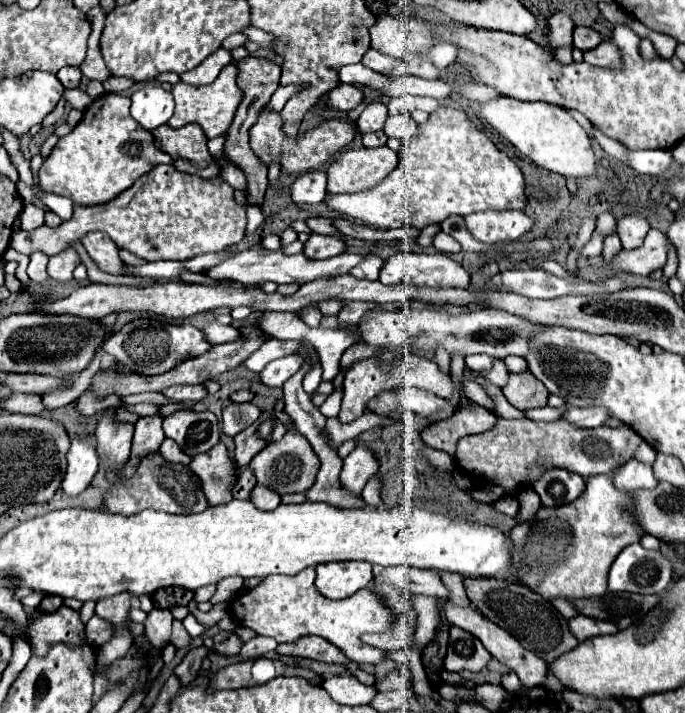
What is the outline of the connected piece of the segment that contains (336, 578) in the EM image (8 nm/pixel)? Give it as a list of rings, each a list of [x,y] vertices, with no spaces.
[[[331,562],[317,566],[315,586],[331,600],[341,600],[367,588],[373,580],[373,566],[367,562]]]

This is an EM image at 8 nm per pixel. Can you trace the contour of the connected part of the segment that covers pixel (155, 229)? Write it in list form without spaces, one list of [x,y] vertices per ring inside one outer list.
[[[161,164],[155,166],[151,172],[141,176],[131,188],[121,192],[117,198],[105,204],[97,206],[75,206],[71,220],[63,222],[57,228],[49,226],[39,226],[31,232],[27,230],[15,230],[11,236],[11,248],[15,248],[21,254],[33,254],[33,252],[43,252],[47,256],[59,254],[61,250],[67,250],[73,242],[81,242],[81,238],[87,232],[107,232],[115,244],[123,250],[129,250],[131,254],[143,258],[143,260],[189,260],[193,256],[205,254],[205,252],[219,252],[229,246],[235,246],[243,240],[245,232],[245,220],[247,220],[247,206],[237,204],[233,196],[233,188],[217,178],[199,178],[199,176],[187,176],[179,172],[173,164]]]

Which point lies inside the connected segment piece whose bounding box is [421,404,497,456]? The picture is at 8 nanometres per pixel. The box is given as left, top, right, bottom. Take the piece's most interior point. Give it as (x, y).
(443, 435)

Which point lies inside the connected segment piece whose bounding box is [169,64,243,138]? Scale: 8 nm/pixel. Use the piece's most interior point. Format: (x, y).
(213, 106)

